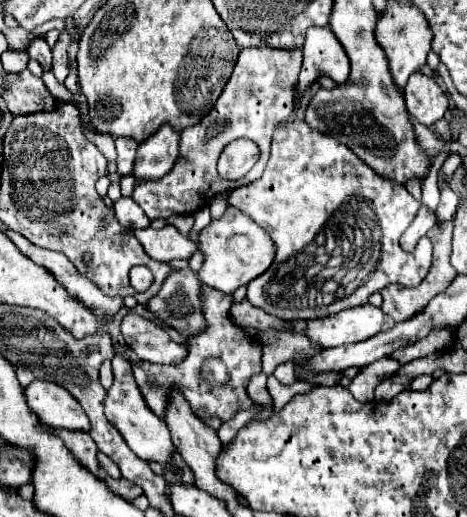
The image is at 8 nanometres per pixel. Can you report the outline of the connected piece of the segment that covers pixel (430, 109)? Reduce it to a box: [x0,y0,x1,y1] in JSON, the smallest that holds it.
[406,73,448,125]

